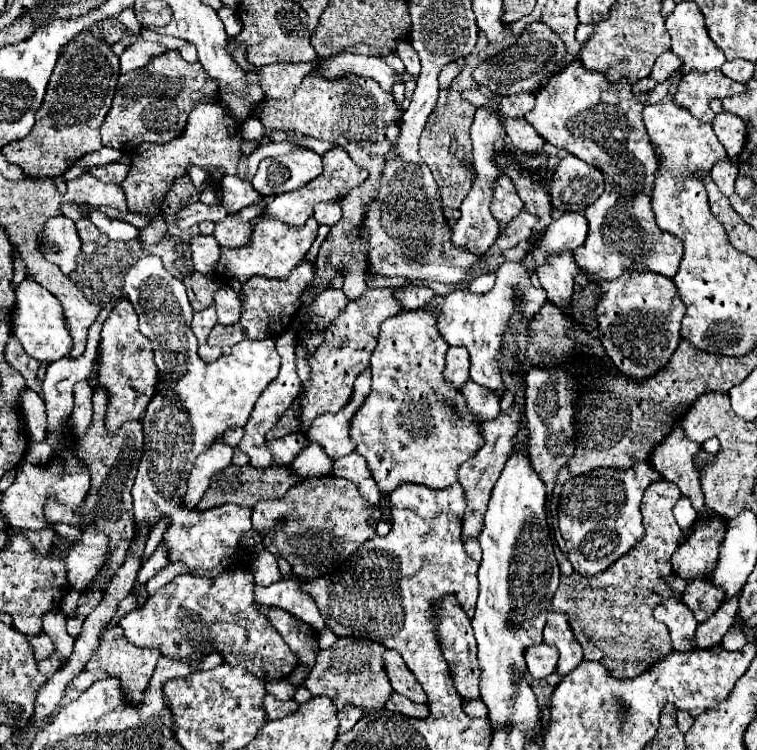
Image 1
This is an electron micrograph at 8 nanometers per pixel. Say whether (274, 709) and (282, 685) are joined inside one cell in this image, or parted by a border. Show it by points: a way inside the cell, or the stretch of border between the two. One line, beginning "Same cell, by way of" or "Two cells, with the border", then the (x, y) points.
Two cells, with the border (266, 693), (269, 693), (271, 696), (273, 696), (273, 698), (276, 698), (280, 701), (287, 701), (293, 699)

